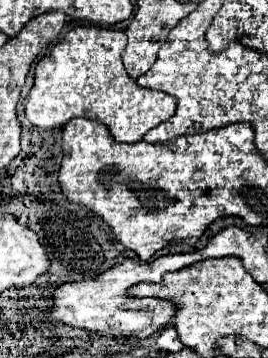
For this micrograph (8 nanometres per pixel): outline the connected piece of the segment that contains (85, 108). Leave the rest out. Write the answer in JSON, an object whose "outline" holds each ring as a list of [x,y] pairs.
{"outline":[[[74,27],[70,29],[64,39],[48,51],[36,65],[34,71],[34,87],[30,89],[30,95],[26,99],[26,119],[40,129],[56,129],[64,127],[72,117],[88,117],[98,119],[104,123],[114,141],[118,143],[138,143],[142,141],[144,133],[154,129],[156,125],[170,119],[176,111],[176,99],[162,91],[152,91],[136,85],[134,79],[128,77],[122,65],[122,51],[126,47],[126,33],[124,31],[112,31],[112,29],[100,29],[100,27]]]}

